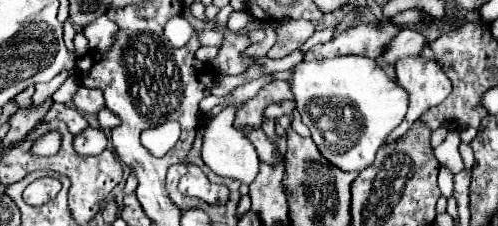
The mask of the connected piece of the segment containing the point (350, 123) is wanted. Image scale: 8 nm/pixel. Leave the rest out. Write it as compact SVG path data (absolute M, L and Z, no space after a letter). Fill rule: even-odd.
M343 55L323 61L301 61L293 69L291 91L323 157L343 171L361 171L373 163L377 149L403 121L409 95L377 61L363 55Z

